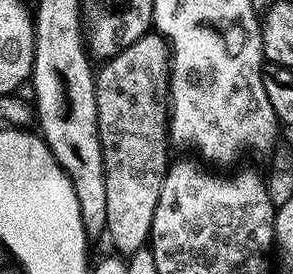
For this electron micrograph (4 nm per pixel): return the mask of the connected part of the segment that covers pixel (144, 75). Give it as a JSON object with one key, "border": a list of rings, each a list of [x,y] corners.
{"border":[[[148,30],[137,42],[125,46],[116,56],[110,57],[103,69],[98,69],[95,78],[95,97],[97,98],[97,130],[101,142],[101,154],[105,166],[105,214],[107,215],[106,235],[111,236],[111,244],[116,253],[130,254],[146,245],[151,238],[153,226],[153,210],[157,210],[157,198],[161,198],[161,186],[163,179],[167,177],[169,159],[167,160],[167,148],[169,149],[169,81],[171,79],[171,50],[166,40],[154,30]]]}

